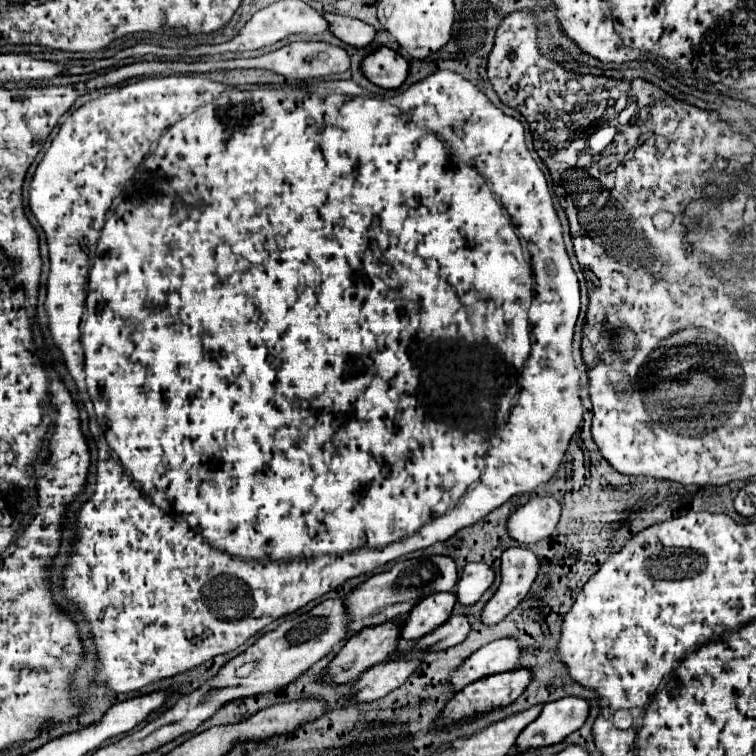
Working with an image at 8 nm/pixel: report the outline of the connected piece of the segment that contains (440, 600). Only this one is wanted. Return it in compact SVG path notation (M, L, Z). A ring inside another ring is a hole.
M438 592L438 594L426 596L406 616L406 624L402 624L400 638L414 642L426 636L426 632L436 630L440 624L444 624L446 618L450 618L454 602L456 602L456 596L450 592Z

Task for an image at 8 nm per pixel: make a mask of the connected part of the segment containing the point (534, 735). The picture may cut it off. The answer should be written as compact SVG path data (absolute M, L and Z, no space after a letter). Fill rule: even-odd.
M562 698L542 708L542 716L528 724L516 740L516 750L542 748L562 742L568 734L578 730L588 716L588 702L582 698Z

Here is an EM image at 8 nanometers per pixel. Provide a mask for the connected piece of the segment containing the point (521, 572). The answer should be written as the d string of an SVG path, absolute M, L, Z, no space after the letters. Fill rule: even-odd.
M508 548L502 554L500 574L502 582L496 594L486 602L482 610L482 624L494 626L512 612L518 602L530 590L536 574L540 570L540 560L526 548Z

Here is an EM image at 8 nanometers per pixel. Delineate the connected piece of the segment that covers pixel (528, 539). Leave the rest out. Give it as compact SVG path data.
M534 496L514 514L510 514L506 526L512 540L520 544L532 544L550 536L558 520L560 520L558 500Z

